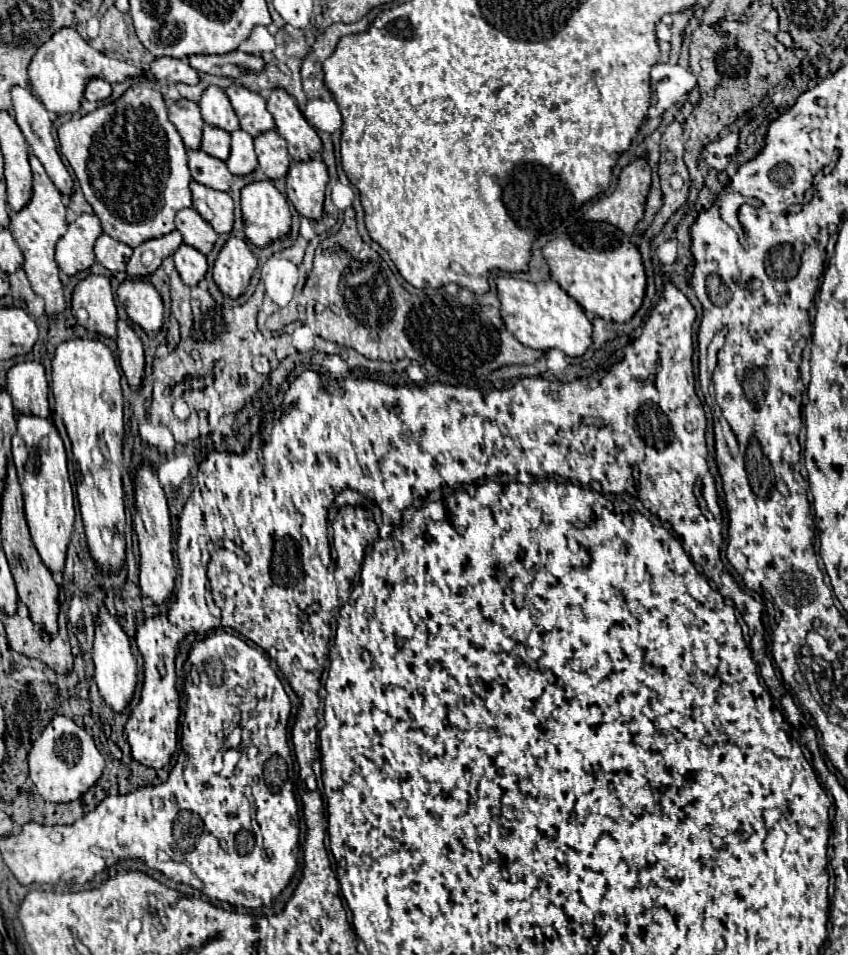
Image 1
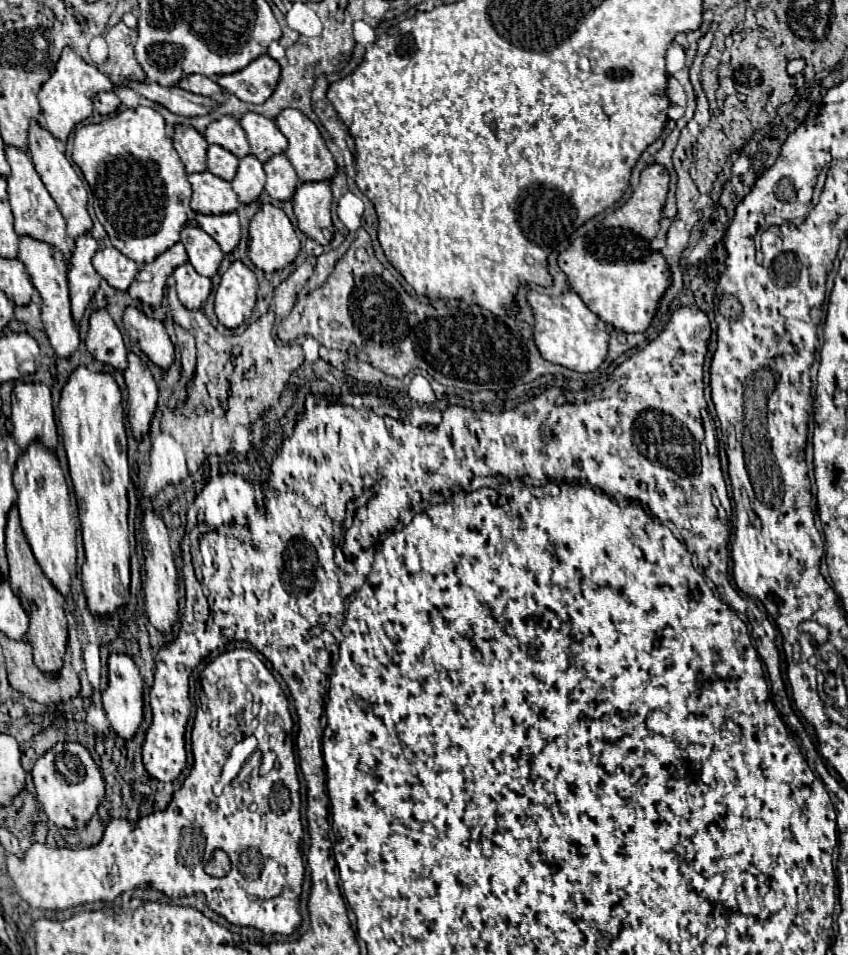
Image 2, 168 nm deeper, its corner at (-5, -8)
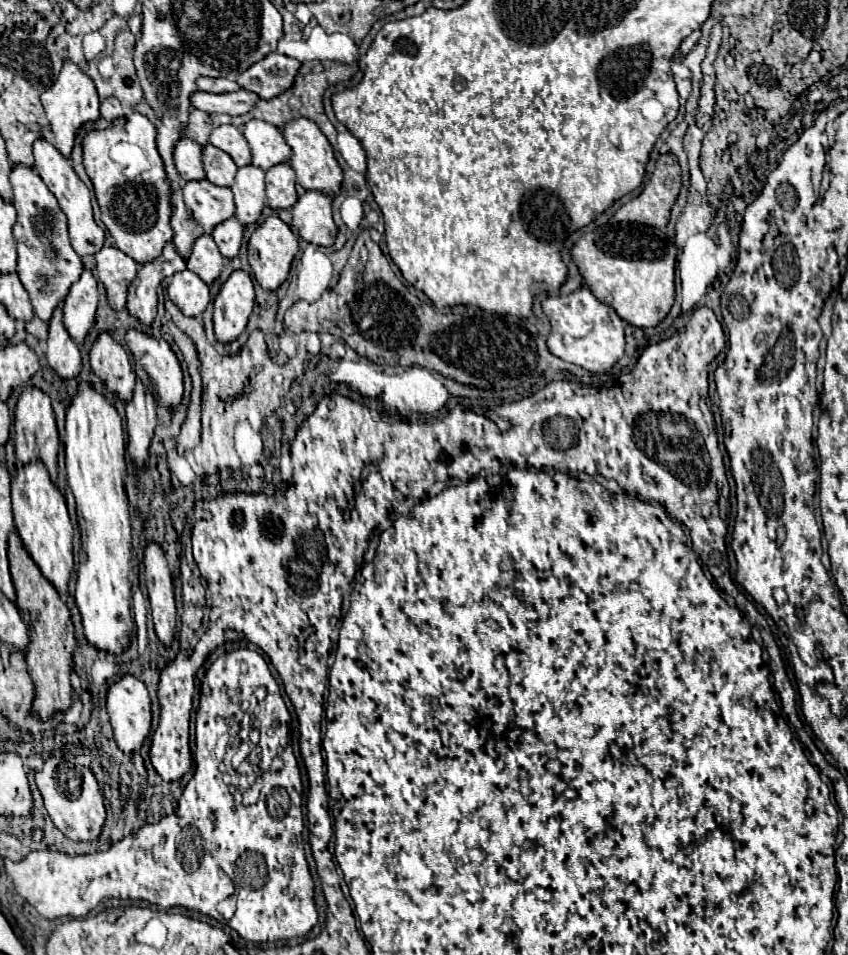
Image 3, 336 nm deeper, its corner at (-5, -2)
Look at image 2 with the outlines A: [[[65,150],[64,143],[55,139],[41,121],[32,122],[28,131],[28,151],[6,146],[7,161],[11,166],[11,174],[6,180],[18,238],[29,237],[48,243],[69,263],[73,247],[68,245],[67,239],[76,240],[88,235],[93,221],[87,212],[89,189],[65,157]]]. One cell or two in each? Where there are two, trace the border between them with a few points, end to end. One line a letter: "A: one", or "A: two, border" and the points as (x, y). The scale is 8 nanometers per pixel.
A: two, border (28, 151), (27, 153), (30, 156), (34, 169), (64, 219), (68, 237)

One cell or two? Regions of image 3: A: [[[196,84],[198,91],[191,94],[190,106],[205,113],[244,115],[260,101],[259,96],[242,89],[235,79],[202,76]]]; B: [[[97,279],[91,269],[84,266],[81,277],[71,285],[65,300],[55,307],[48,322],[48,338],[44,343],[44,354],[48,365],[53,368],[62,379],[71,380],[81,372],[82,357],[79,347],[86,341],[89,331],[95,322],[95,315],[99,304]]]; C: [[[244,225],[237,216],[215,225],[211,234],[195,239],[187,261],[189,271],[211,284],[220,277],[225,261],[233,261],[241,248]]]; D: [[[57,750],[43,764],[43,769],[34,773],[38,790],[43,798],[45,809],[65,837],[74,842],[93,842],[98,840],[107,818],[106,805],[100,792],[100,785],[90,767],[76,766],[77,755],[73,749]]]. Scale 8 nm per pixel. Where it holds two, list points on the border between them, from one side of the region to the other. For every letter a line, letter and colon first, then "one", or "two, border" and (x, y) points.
A: two, border (241, 88), (228, 92), (198, 90)
B: two, border (64, 300), (62, 307), (64, 328), (80, 344)
C: two, border (210, 234), (220, 255), (225, 260)
D: one

